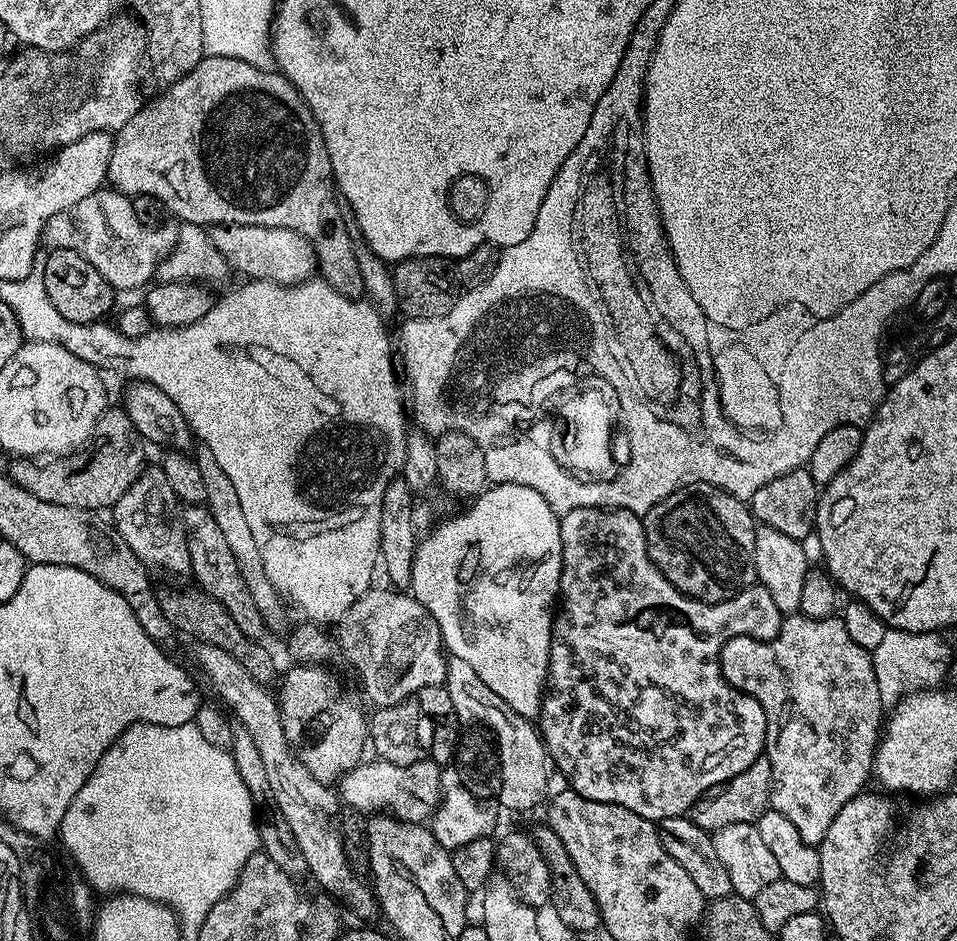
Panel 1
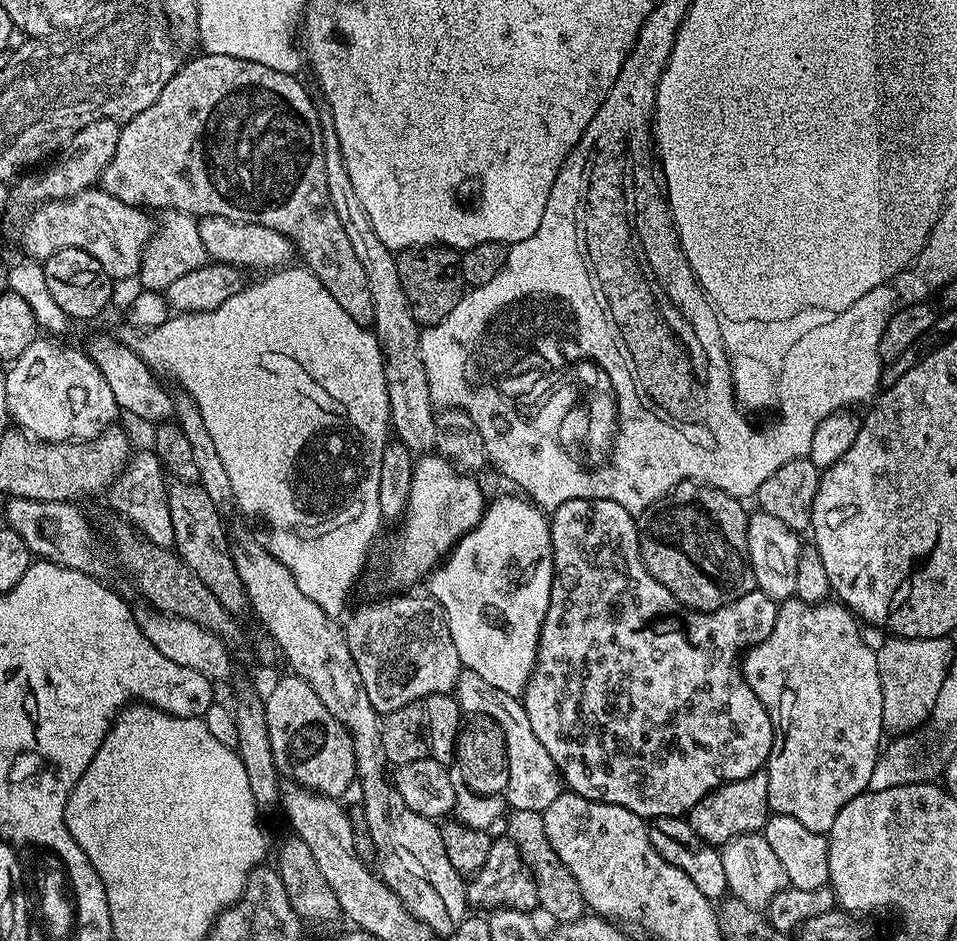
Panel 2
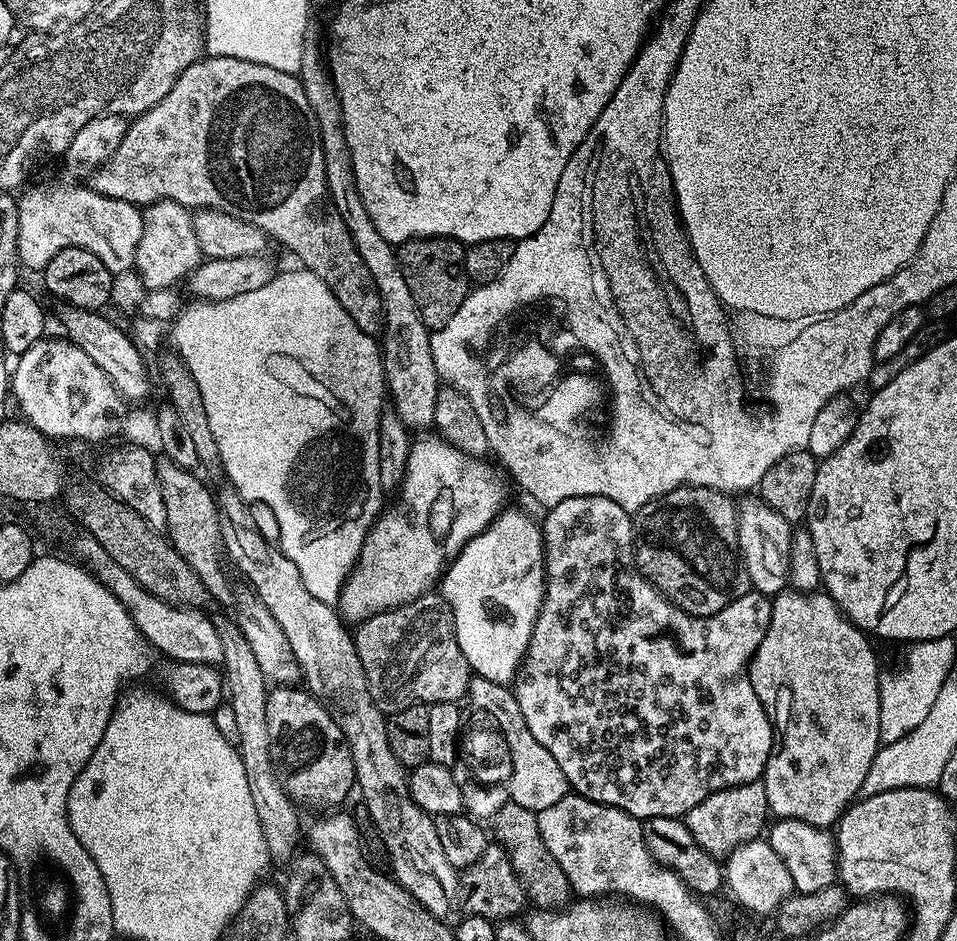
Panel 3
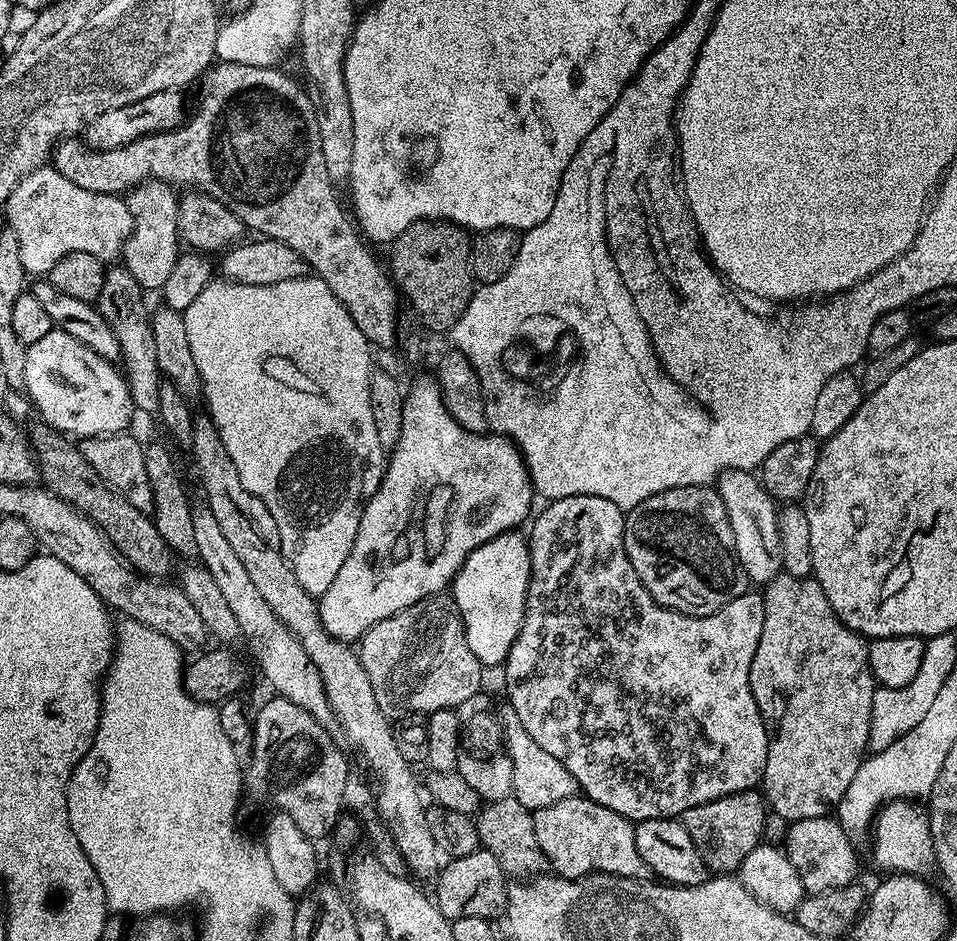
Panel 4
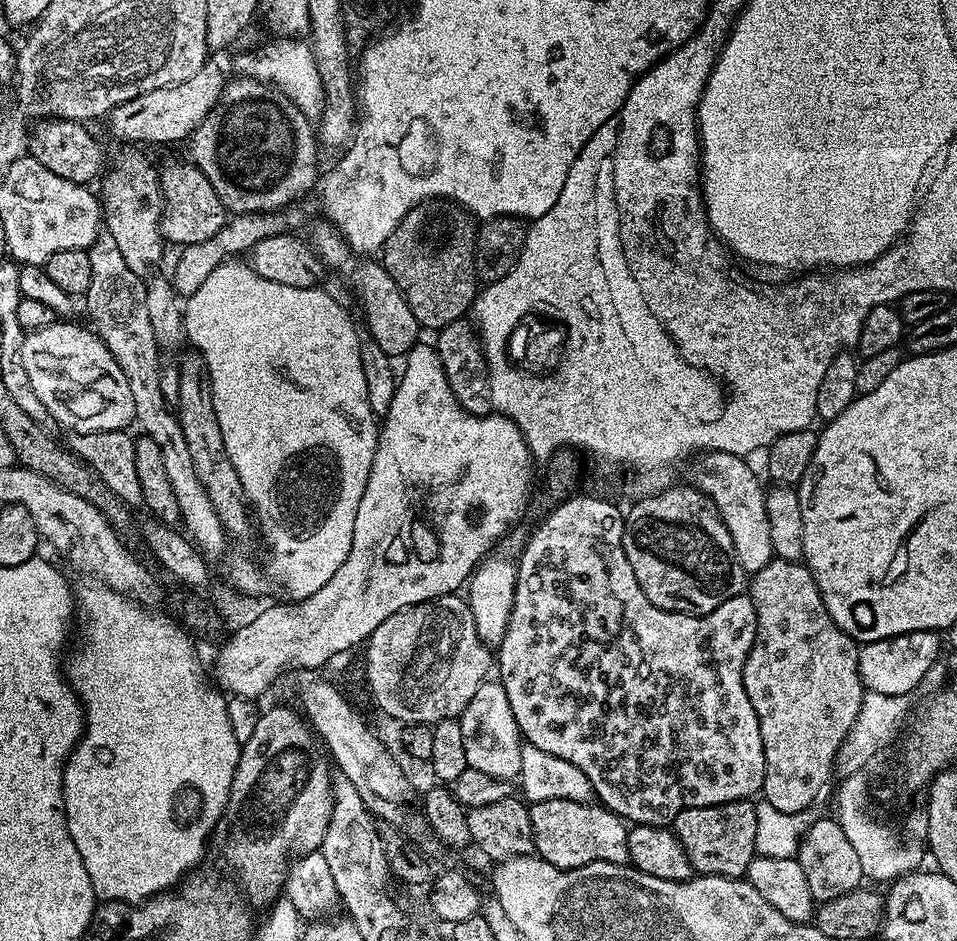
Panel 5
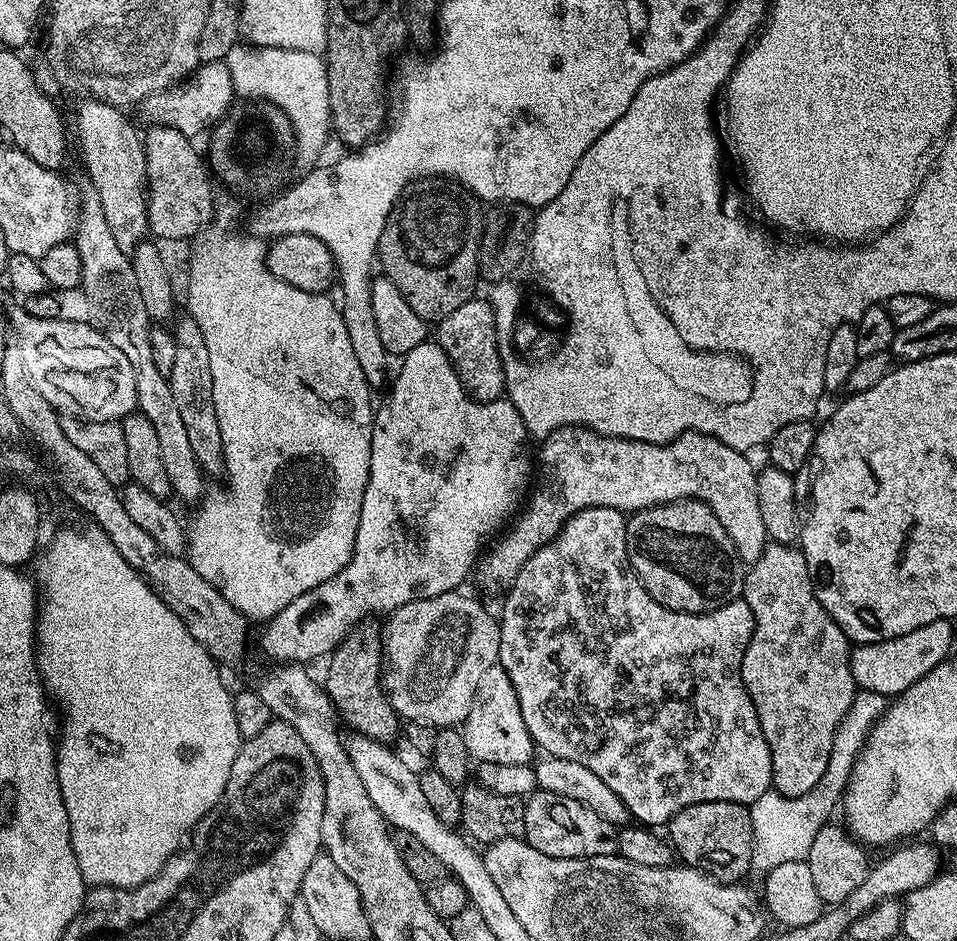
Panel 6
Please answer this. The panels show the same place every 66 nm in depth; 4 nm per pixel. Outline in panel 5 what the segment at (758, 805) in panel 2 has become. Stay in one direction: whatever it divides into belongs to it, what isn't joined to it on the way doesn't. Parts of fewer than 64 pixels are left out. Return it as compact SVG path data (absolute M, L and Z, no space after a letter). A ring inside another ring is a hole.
M751 799L731 800L701 808L683 808L674 821L676 837L682 842L693 869L710 876L743 877L752 857L756 855L754 834L757 830L756 804Z

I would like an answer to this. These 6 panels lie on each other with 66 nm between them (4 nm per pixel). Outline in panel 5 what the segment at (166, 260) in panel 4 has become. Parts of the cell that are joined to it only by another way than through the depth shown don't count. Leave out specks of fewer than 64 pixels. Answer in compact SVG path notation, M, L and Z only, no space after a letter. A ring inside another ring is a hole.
M124 146L116 157L111 157L103 173L104 185L98 188L102 208L106 213L106 230L114 238L118 251L134 274L141 278L153 271L152 267L164 256L166 241L160 233L160 216L164 212L164 199L160 189L157 165L151 164L136 146Z

